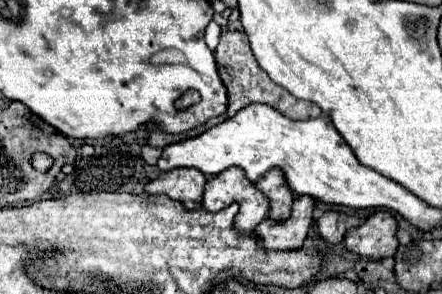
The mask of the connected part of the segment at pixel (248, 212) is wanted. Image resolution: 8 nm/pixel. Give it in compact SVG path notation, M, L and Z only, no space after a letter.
M226 169L206 183L202 207L220 211L232 203L240 205L234 227L240 231L254 231L260 221L268 217L268 199L244 177L242 169Z

